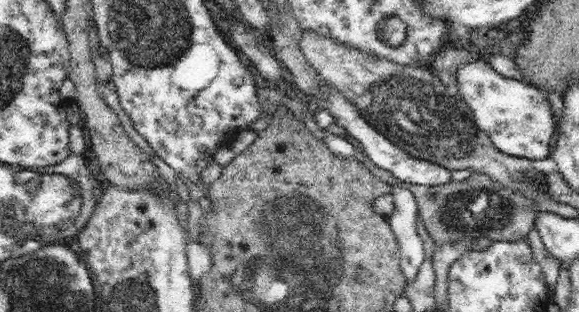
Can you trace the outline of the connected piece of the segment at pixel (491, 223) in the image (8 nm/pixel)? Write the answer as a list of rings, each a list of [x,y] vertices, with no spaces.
[[[473,172],[463,182],[447,182],[441,186],[430,186],[425,194],[425,186],[415,186],[413,190],[418,215],[435,246],[455,243],[465,239],[489,238],[492,241],[515,242],[527,237],[535,225],[537,212],[532,210],[533,198],[525,198],[515,191],[501,187],[490,177]]]

